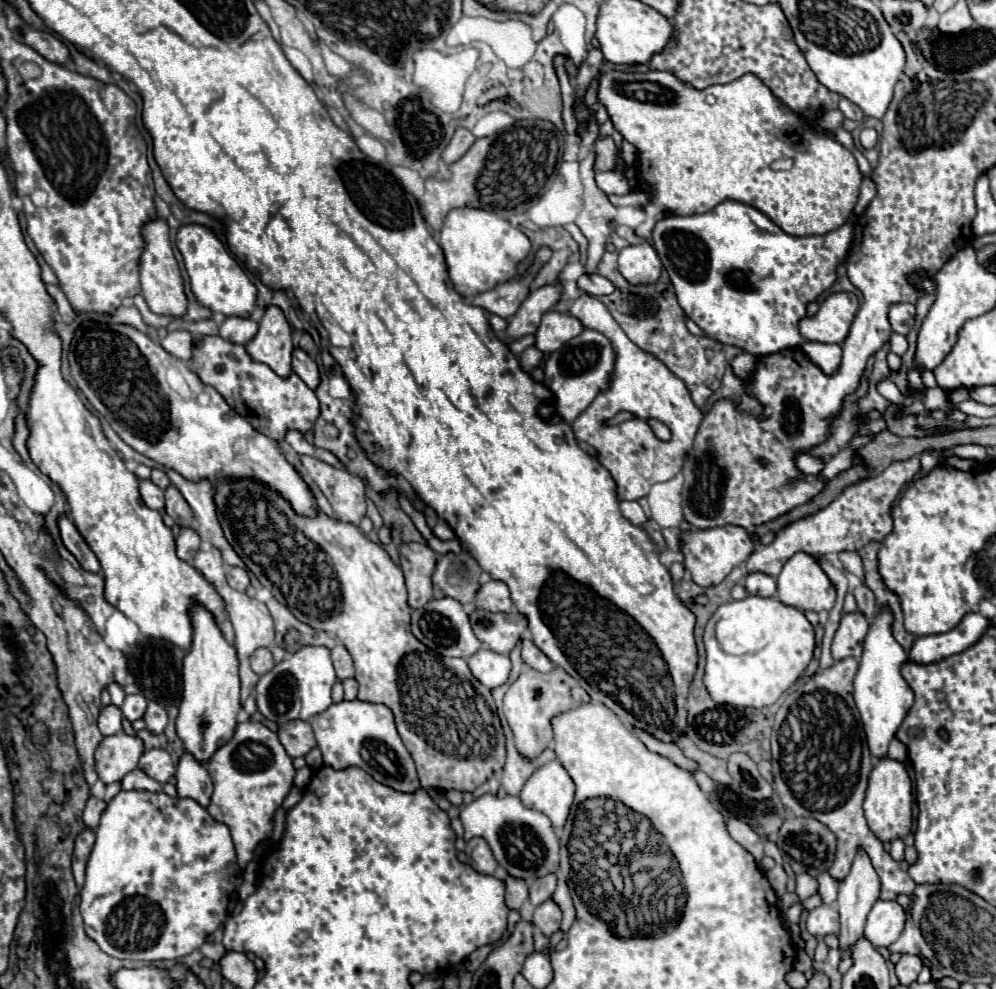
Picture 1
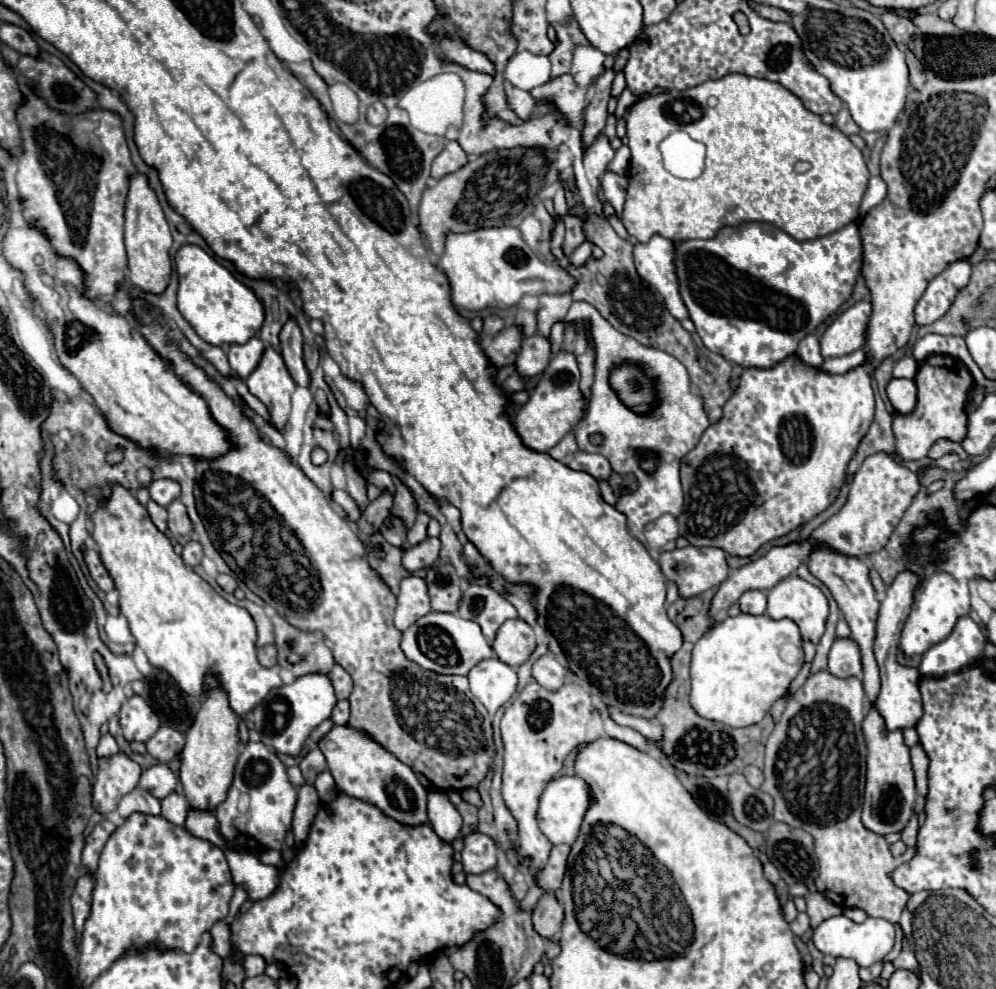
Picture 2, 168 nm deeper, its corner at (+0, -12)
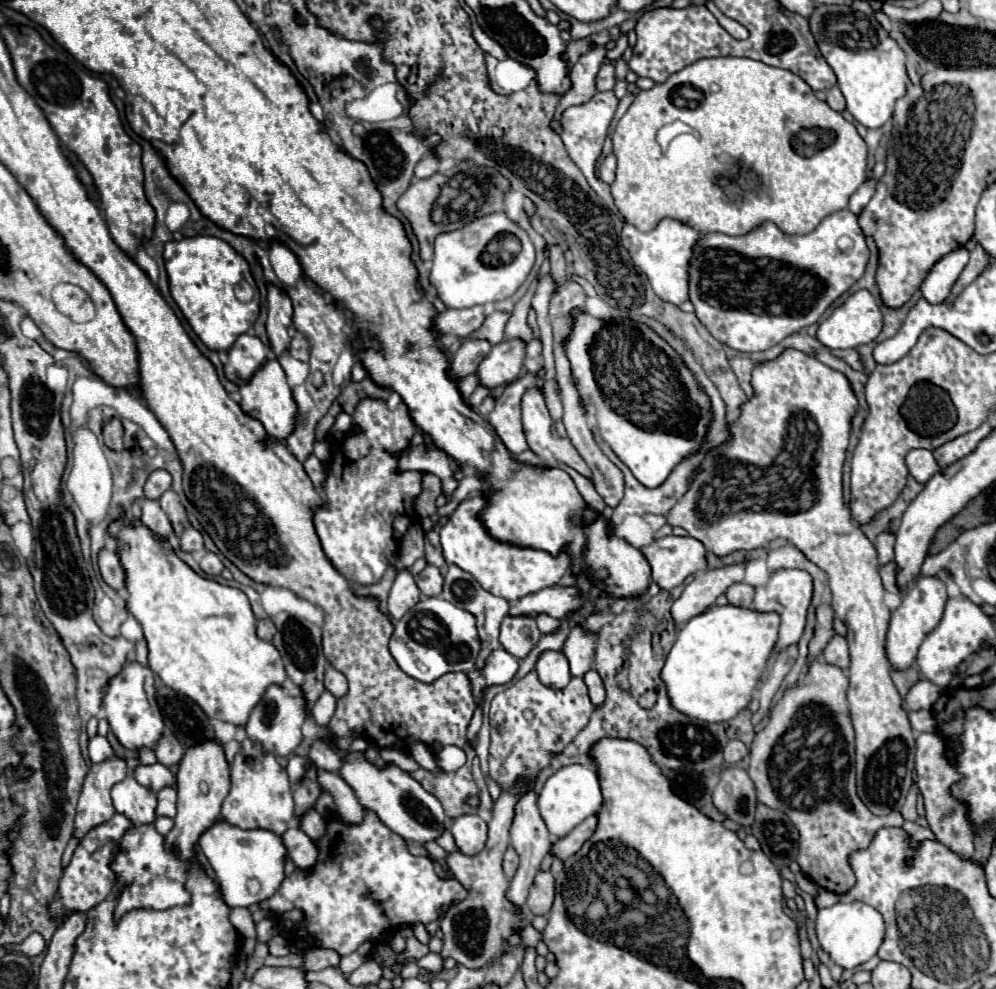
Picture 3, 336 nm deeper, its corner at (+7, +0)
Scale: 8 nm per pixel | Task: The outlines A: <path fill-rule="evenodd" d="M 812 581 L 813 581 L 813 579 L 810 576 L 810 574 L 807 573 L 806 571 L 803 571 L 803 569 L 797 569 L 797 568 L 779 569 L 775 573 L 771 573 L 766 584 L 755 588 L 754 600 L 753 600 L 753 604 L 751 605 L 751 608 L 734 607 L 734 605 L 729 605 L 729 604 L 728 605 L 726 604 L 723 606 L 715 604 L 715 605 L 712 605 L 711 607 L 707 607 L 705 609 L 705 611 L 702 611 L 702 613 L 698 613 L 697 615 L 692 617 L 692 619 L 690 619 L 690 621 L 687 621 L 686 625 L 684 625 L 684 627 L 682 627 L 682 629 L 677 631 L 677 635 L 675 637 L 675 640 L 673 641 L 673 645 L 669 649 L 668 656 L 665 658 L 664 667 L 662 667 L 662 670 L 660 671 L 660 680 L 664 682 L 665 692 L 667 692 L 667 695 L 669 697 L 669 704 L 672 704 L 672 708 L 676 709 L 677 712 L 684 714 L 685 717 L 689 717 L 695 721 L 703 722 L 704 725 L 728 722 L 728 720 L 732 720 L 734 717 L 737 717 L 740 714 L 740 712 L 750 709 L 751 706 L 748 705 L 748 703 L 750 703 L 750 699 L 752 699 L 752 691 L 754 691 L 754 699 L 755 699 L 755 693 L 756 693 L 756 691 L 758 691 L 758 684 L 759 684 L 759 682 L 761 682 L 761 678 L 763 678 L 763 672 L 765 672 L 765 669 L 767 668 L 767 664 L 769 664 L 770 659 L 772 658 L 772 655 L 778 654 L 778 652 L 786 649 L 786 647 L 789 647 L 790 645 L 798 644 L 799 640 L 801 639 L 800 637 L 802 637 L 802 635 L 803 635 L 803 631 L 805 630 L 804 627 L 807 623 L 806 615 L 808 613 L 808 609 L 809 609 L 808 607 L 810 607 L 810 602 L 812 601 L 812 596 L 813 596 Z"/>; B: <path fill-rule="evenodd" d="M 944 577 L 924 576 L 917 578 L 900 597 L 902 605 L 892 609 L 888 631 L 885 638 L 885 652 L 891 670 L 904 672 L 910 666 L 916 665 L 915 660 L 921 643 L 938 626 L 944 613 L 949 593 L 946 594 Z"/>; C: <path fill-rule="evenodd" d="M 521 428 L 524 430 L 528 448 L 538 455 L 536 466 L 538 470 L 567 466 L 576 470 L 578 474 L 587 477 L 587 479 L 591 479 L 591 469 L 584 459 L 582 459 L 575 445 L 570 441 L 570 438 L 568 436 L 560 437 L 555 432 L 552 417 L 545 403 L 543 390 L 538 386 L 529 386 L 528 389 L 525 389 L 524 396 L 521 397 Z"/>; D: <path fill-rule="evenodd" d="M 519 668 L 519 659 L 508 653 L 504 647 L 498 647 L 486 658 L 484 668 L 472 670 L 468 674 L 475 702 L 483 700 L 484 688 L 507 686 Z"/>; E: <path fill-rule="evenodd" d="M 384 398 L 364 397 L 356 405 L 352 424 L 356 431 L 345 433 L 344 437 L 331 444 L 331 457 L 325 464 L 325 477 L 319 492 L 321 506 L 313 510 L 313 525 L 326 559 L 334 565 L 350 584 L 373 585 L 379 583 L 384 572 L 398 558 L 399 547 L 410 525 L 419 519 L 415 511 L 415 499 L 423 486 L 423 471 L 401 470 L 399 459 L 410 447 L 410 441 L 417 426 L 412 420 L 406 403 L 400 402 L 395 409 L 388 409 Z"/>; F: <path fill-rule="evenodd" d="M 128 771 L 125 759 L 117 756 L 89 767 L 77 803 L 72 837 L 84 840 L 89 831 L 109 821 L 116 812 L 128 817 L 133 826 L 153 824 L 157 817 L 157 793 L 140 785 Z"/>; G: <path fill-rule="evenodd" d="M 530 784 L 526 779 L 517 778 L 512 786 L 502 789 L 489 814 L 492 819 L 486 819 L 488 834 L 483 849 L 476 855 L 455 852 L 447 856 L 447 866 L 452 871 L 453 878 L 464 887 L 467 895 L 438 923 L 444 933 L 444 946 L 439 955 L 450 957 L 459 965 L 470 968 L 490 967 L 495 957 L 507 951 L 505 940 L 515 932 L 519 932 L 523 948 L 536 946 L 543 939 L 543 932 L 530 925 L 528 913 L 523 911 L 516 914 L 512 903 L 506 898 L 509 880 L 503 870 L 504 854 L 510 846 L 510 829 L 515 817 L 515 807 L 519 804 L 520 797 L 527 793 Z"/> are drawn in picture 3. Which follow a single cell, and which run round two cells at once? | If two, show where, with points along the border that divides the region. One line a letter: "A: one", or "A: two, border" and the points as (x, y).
A: two, border (751, 608), (761, 612), (772, 611), (779, 616), (778, 633), (772, 647), (773, 654)
B: one
C: one
D: one
E: one
F: two, border (128, 773), (110, 790), (110, 798), (116, 811)
G: one

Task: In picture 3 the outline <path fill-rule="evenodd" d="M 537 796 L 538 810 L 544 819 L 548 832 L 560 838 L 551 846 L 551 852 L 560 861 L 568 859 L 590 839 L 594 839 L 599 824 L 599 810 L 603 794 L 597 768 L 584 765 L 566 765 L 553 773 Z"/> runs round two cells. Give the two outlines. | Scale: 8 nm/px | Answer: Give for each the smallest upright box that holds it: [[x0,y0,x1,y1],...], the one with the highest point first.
[[537,764,603,838],[551,812,599,861]]

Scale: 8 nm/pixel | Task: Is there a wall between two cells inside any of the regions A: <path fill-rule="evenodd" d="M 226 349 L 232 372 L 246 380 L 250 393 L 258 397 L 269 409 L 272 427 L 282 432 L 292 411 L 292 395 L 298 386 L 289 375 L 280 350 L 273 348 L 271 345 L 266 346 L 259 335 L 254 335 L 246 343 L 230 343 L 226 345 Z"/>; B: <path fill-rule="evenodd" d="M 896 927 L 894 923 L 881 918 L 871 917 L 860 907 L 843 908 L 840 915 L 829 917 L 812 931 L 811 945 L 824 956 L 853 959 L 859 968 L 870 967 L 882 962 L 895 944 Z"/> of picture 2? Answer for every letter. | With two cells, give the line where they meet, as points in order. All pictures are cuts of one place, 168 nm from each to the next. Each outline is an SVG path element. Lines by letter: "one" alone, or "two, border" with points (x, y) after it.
A: two, border (266, 346), (258, 362), (246, 376), (246, 379)
B: two, border (842, 915), (855, 922), (861, 922), (869, 916)

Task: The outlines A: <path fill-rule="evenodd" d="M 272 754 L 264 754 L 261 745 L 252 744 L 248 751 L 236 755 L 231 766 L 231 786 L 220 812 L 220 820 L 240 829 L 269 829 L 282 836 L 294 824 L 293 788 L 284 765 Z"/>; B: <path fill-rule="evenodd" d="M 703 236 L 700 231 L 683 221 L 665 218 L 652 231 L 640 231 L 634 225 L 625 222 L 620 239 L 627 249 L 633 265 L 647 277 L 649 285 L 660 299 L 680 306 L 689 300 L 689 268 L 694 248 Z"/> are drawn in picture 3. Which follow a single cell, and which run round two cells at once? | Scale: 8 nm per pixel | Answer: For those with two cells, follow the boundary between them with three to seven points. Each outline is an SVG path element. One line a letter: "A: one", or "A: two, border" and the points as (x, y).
A: one
B: one

